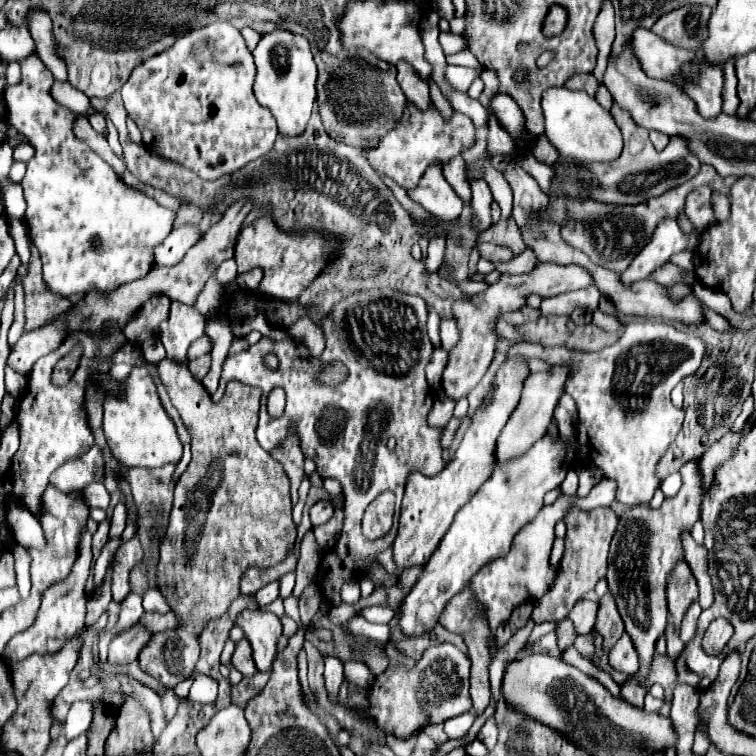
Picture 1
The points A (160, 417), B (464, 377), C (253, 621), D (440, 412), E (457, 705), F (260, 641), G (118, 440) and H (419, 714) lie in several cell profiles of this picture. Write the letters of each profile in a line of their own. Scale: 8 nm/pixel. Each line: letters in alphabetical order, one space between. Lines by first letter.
A G
B
C F
D
E H

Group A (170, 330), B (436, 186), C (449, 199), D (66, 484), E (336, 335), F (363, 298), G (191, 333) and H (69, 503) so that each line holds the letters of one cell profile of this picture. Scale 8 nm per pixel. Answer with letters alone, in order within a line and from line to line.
A G
B C
D
E F
H

